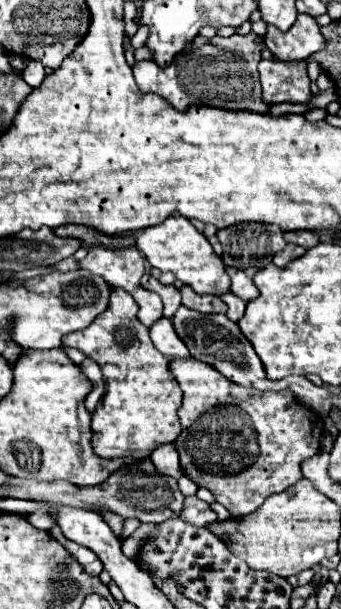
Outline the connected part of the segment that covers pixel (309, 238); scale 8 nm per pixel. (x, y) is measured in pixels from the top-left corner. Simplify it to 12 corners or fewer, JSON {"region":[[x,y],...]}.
{"region":[[305,230],[289,234],[289,242],[303,246],[313,248],[319,242],[315,232]]}

